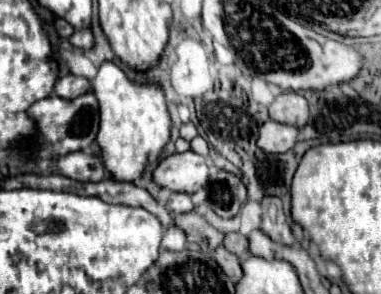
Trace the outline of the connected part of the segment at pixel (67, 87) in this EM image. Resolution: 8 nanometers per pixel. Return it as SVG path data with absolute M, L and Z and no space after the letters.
M71 73L65 75L65 77L61 77L61 79L55 83L55 91L57 91L57 95L63 97L63 99L75 99L75 97L87 93L89 89L91 89L89 79L77 77L77 75L71 75Z

